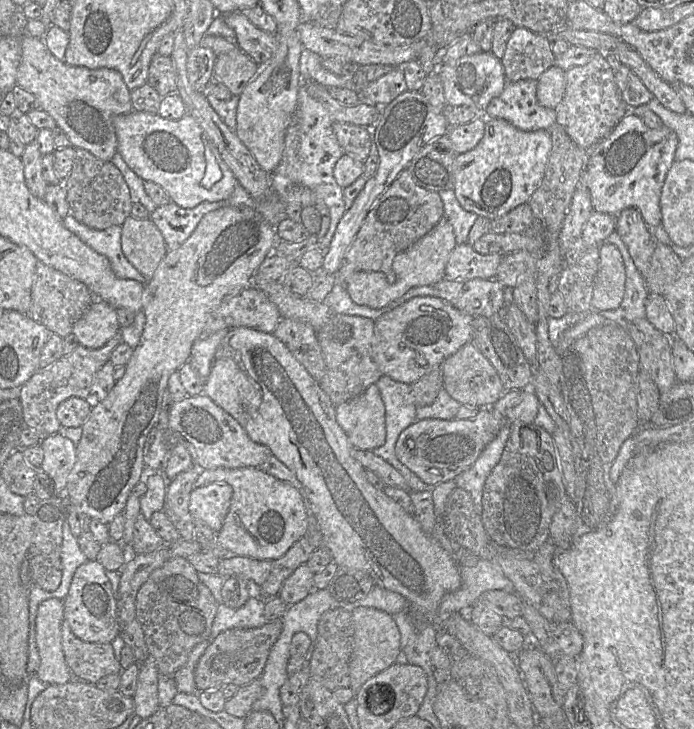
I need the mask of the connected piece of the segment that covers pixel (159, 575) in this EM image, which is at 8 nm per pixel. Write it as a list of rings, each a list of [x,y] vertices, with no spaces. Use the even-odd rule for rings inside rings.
[[[174,557],[153,570],[136,595],[136,620],[140,623],[149,654],[154,658],[161,676],[173,678],[183,667],[191,650],[200,642],[210,640],[211,627],[218,603],[198,578],[197,571],[186,558]]]

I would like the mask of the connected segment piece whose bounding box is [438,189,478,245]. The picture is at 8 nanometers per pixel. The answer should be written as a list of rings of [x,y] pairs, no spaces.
[[[452,189],[438,192],[443,203],[444,217],[453,227],[456,245],[467,242],[468,234],[478,215],[462,208]]]

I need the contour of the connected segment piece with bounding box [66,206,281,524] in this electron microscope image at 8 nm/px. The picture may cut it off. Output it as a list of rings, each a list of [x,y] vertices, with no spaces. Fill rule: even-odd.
[[[226,206],[204,215],[182,245],[168,250],[153,277],[145,284],[142,310],[146,322],[140,341],[126,364],[126,371],[104,400],[93,403],[82,426],[82,436],[76,445],[76,462],[66,483],[68,503],[105,524],[122,513],[129,495],[140,481],[144,468],[144,444],[149,432],[159,421],[169,377],[190,360],[192,346],[201,337],[210,314],[223,301],[251,284],[253,275],[279,241],[276,227],[255,210],[245,206]]]

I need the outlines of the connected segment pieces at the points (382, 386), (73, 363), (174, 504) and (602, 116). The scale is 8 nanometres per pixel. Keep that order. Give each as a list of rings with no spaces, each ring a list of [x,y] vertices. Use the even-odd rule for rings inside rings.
[[[382,375],[375,383],[385,405],[385,443],[372,452],[393,466],[405,479],[407,491],[431,489],[406,467],[395,454],[395,445],[401,432],[416,419],[416,407],[410,394],[410,385]]]
[[[120,329],[120,332],[101,348],[89,349],[79,344],[71,354],[63,355],[45,369],[38,369],[20,387],[19,400],[23,410],[23,424],[35,430],[40,439],[58,433],[62,426],[56,415],[59,404],[71,397],[90,399],[91,386],[96,373],[108,362],[111,353],[121,342]]]
[[[193,464],[168,481],[162,511],[167,515],[184,540],[194,537],[194,519],[189,512],[190,493],[193,484],[204,468]]]
[[[596,52],[588,63],[565,71],[563,97],[554,109],[556,123],[561,125],[582,149],[589,150],[605,138],[628,110],[630,112],[631,109],[621,98],[614,72],[607,63],[604,53]]]

